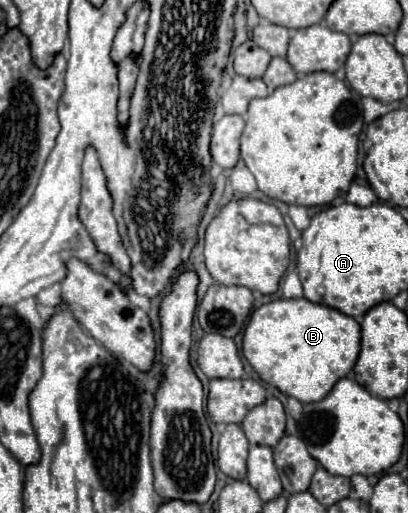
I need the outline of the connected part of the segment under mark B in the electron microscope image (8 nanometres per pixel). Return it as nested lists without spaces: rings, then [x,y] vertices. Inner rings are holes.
[[[305,297],[277,299],[253,311],[249,325],[243,333],[243,355],[267,385],[277,387],[281,393],[291,395],[301,403],[315,403],[325,399],[325,395],[329,395],[333,385],[339,379],[347,377],[347,373],[353,369],[359,357],[359,343],[361,343],[361,331],[359,323],[353,317],[333,307],[311,303]]]

